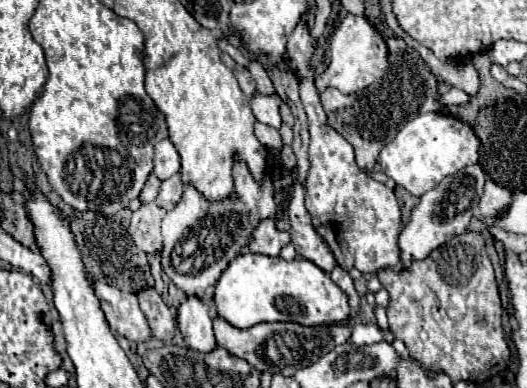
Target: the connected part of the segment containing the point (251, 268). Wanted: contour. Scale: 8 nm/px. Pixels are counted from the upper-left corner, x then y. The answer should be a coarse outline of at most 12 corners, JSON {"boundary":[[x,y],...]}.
{"boundary":[[242,252],[216,282],[218,316],[346,324],[348,294],[306,258]]}

